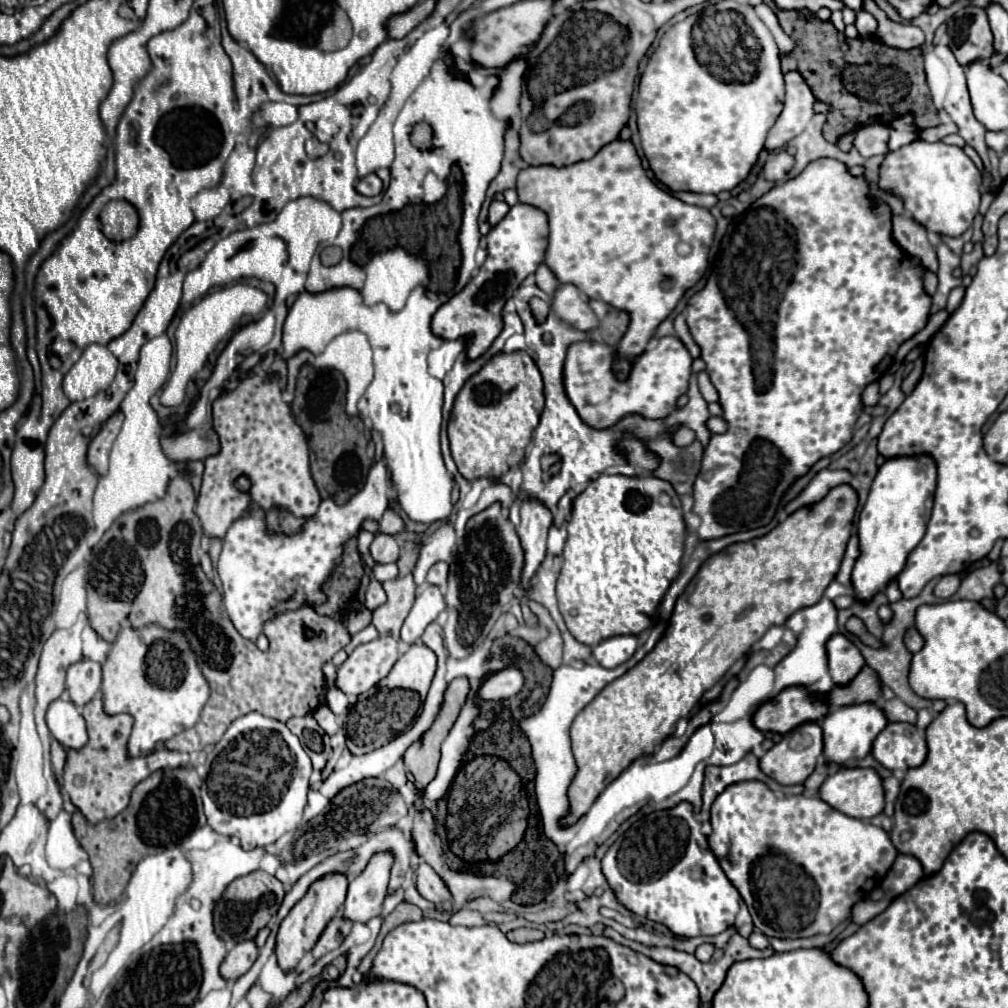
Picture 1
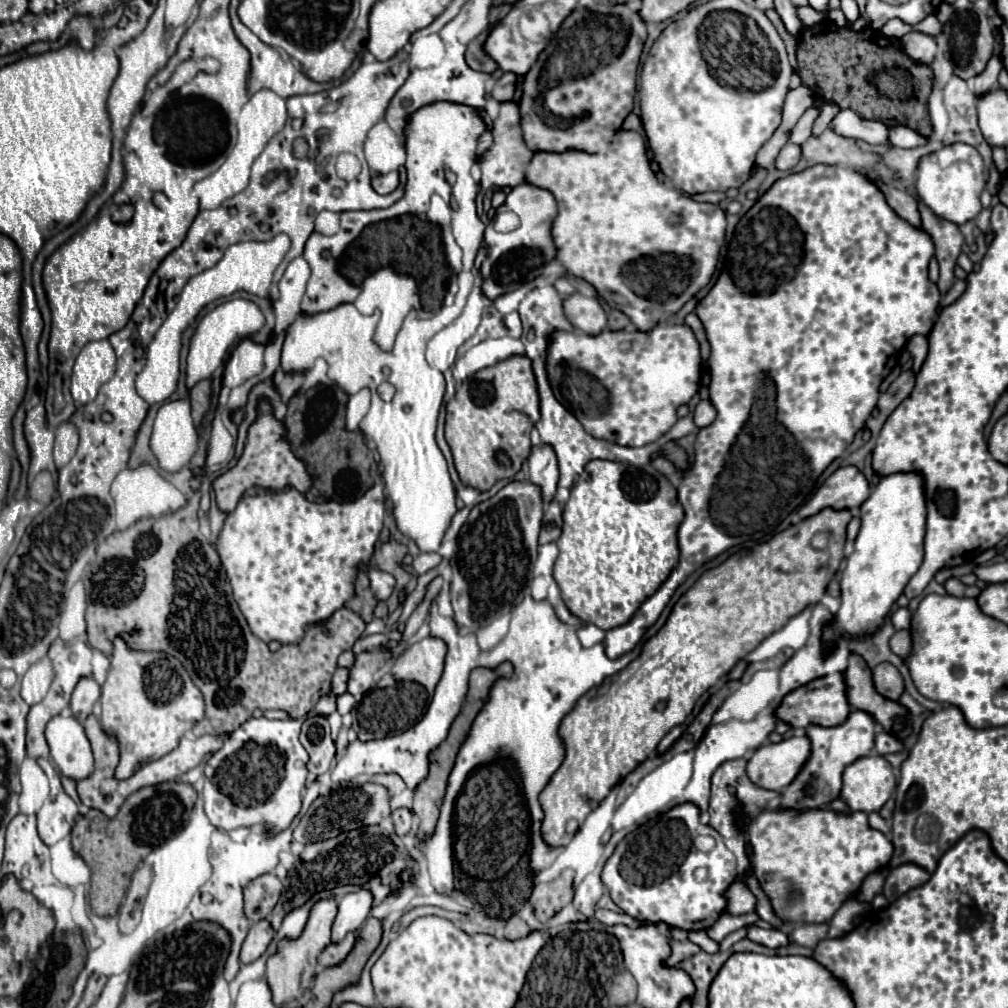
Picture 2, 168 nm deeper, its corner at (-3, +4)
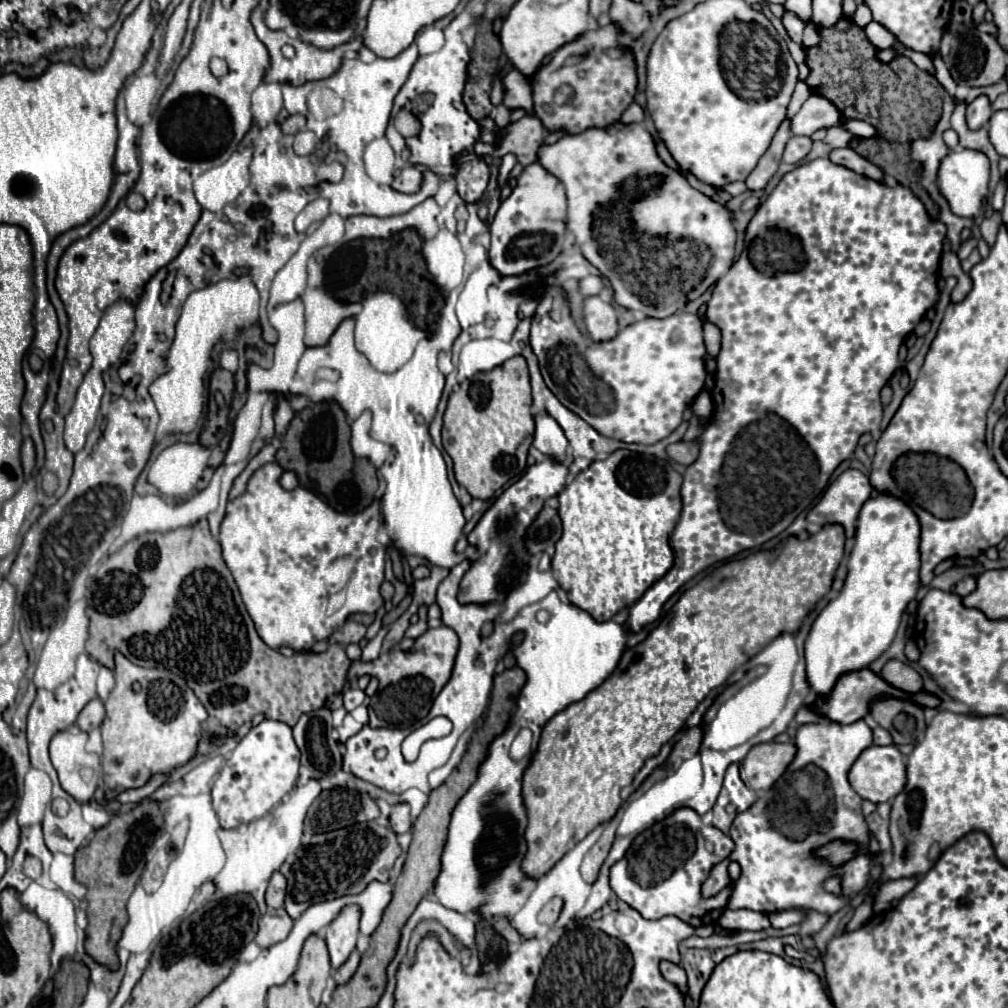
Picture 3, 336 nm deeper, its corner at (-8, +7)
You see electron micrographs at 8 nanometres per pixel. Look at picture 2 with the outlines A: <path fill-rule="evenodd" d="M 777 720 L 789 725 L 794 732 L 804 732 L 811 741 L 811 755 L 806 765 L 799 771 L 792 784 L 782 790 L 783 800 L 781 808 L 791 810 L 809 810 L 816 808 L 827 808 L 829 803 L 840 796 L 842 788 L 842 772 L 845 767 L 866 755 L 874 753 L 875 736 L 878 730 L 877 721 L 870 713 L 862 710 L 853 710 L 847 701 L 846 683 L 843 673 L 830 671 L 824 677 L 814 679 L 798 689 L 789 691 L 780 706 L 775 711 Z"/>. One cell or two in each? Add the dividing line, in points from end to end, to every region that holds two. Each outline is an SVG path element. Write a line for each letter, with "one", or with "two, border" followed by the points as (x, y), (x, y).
A: two, border (852, 709), (846, 718), (838, 724), (833, 726), (811, 724), (803, 731)

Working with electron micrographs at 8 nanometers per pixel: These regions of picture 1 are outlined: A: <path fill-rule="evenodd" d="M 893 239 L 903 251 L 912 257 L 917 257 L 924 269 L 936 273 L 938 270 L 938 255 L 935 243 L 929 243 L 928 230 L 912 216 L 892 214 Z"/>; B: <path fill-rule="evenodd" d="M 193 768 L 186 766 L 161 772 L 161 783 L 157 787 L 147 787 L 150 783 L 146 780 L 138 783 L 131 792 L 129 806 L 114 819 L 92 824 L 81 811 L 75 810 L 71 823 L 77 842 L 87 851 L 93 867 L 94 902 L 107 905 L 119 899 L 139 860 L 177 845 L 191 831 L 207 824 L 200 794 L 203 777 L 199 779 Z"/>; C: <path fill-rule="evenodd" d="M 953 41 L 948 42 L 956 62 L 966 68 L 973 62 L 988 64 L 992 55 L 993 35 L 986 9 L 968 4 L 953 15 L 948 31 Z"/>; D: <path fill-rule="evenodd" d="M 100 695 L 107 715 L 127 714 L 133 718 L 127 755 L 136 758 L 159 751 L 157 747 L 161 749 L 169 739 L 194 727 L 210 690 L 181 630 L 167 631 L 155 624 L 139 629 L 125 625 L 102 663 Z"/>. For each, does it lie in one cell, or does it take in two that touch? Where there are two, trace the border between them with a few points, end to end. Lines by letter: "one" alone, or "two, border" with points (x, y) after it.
A: one
B: one
C: one
D: one

